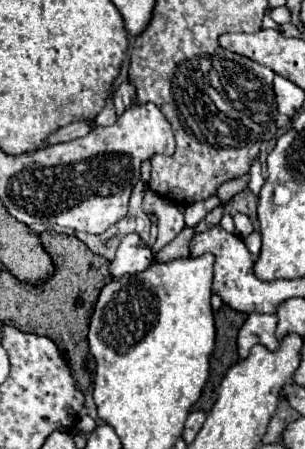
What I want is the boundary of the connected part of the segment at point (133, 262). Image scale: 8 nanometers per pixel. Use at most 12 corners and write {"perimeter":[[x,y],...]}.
{"perimeter":[[138,234],[122,238],[110,274],[144,272],[152,264],[150,248]]}

